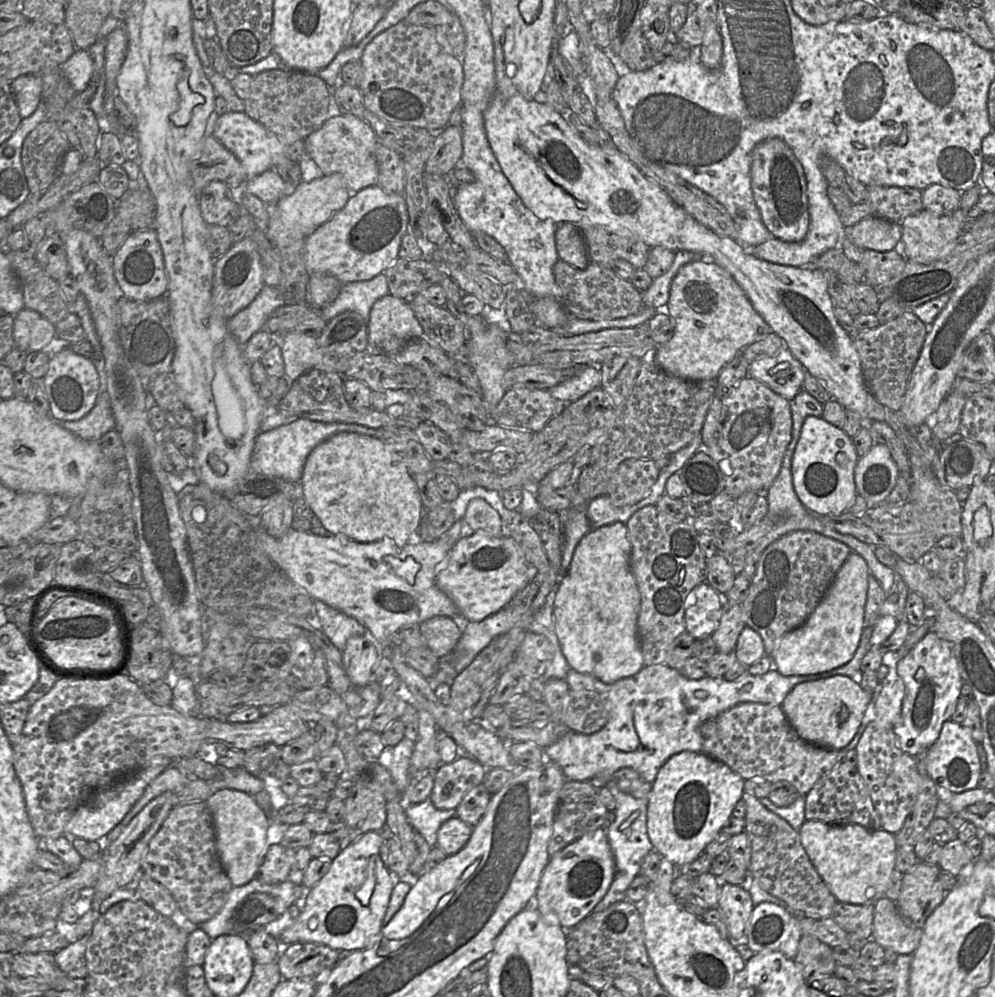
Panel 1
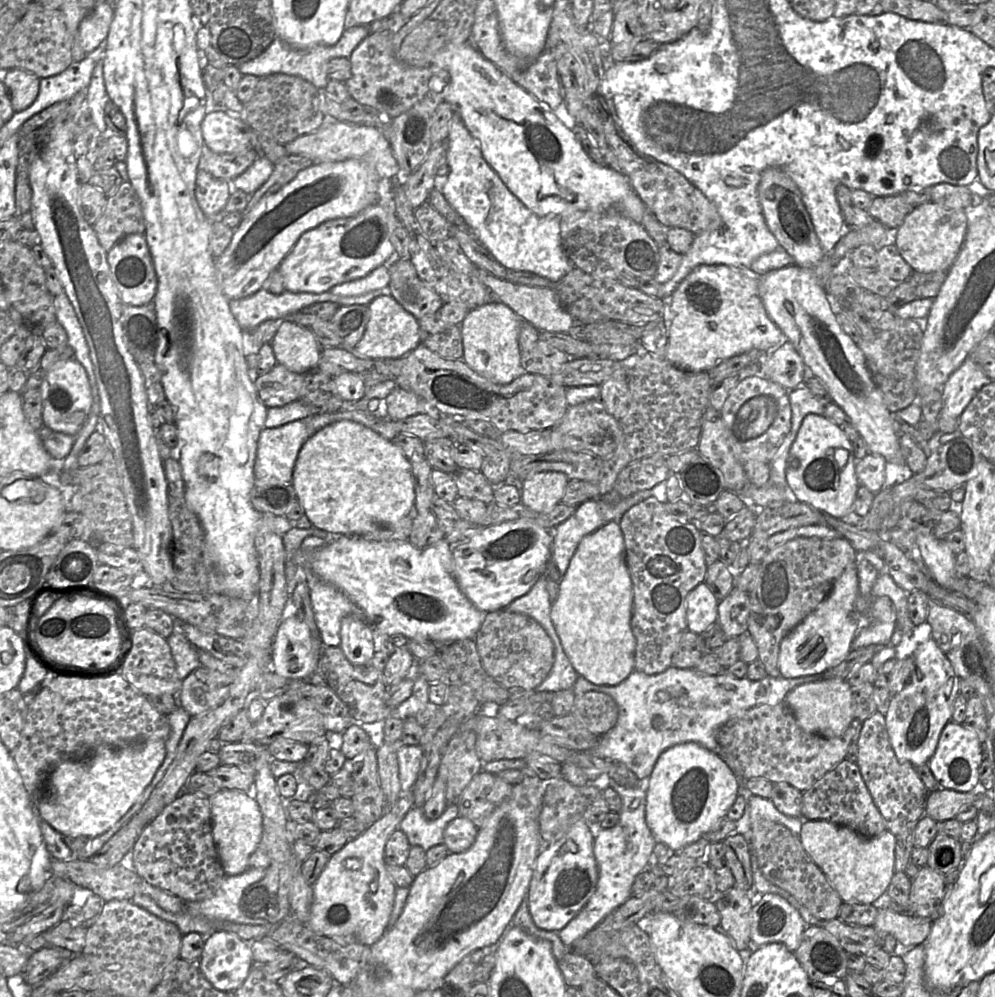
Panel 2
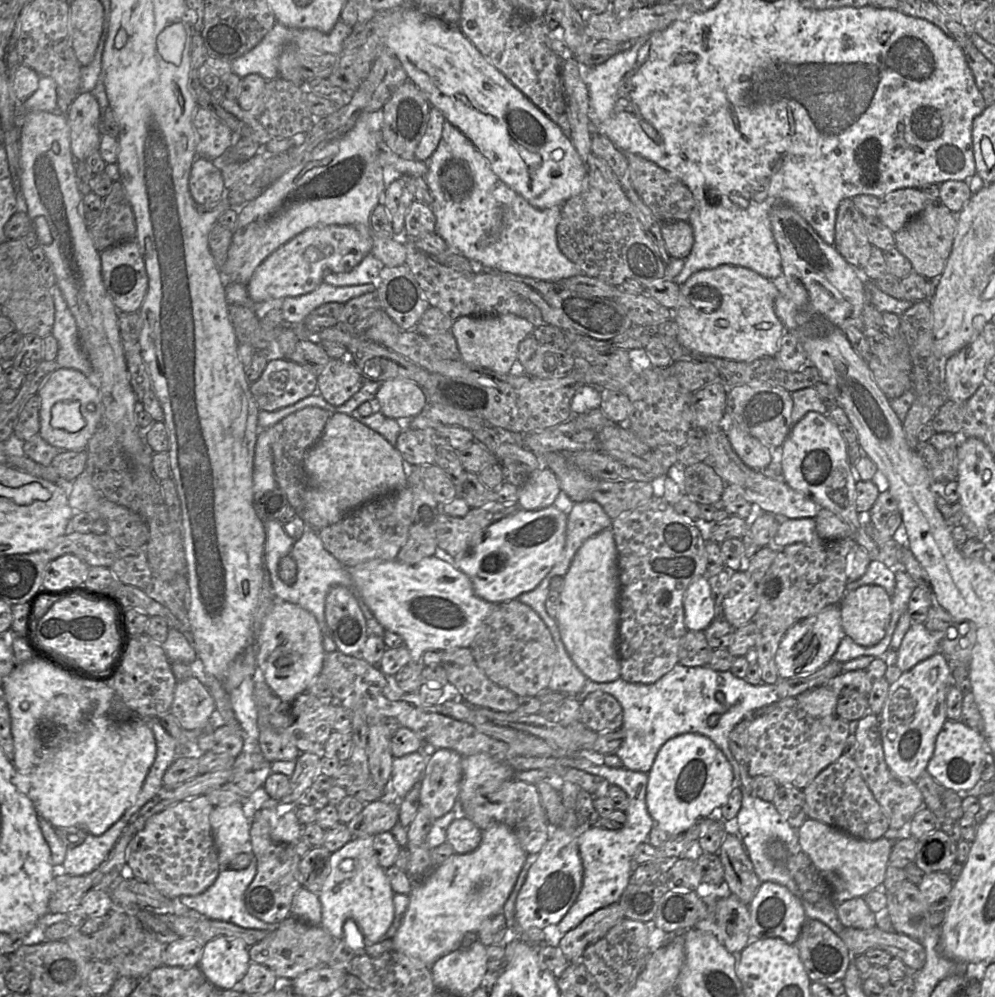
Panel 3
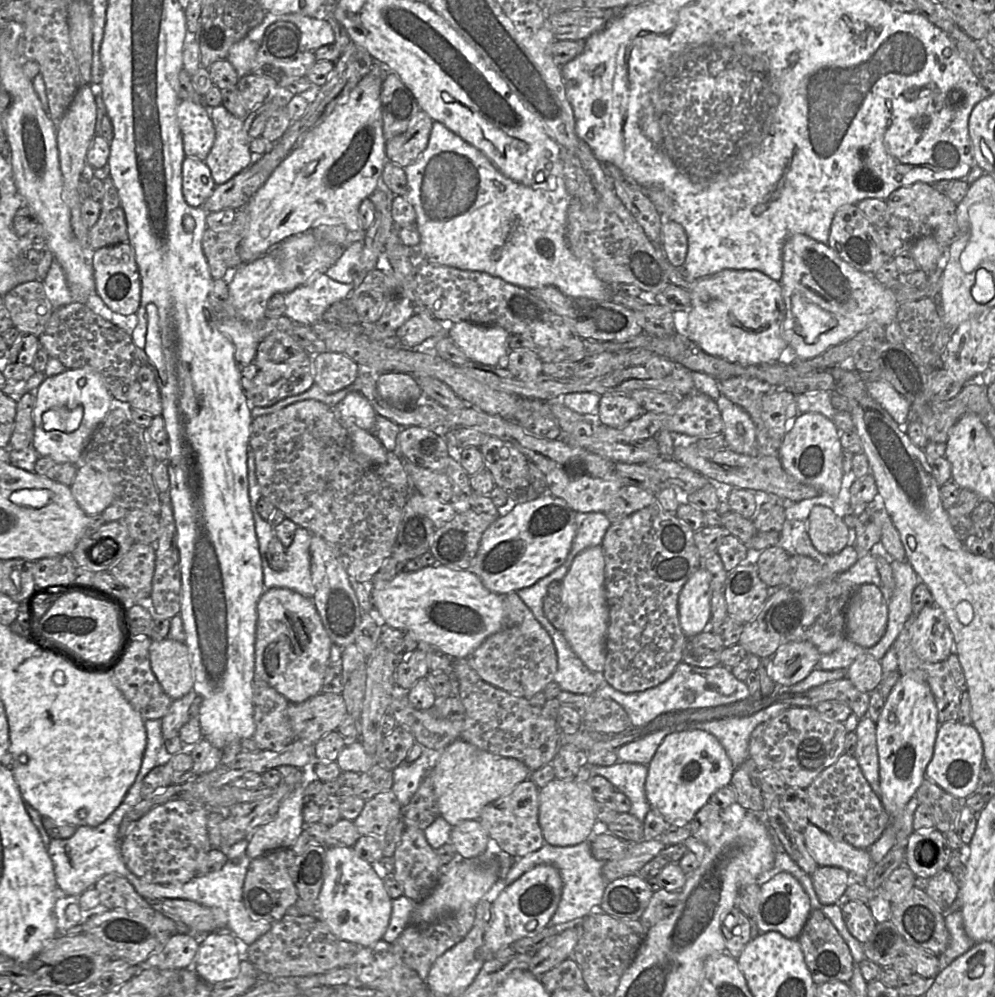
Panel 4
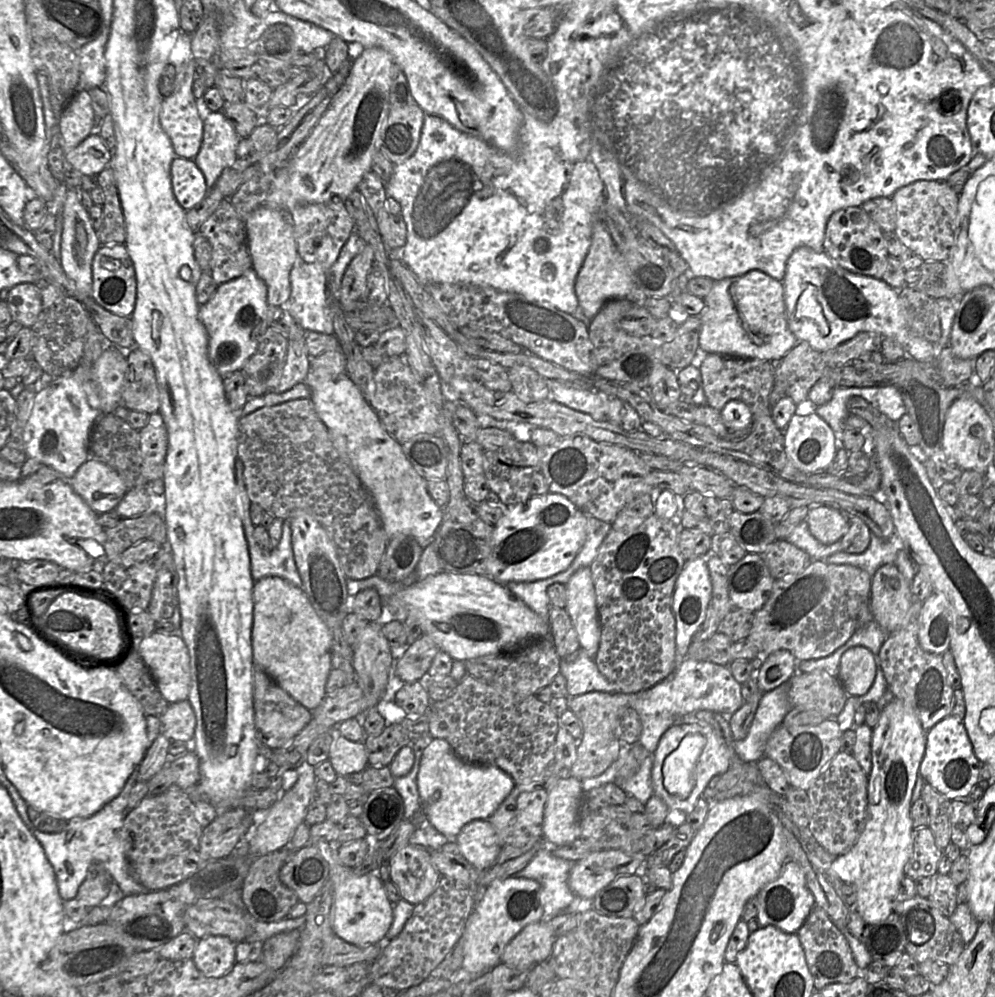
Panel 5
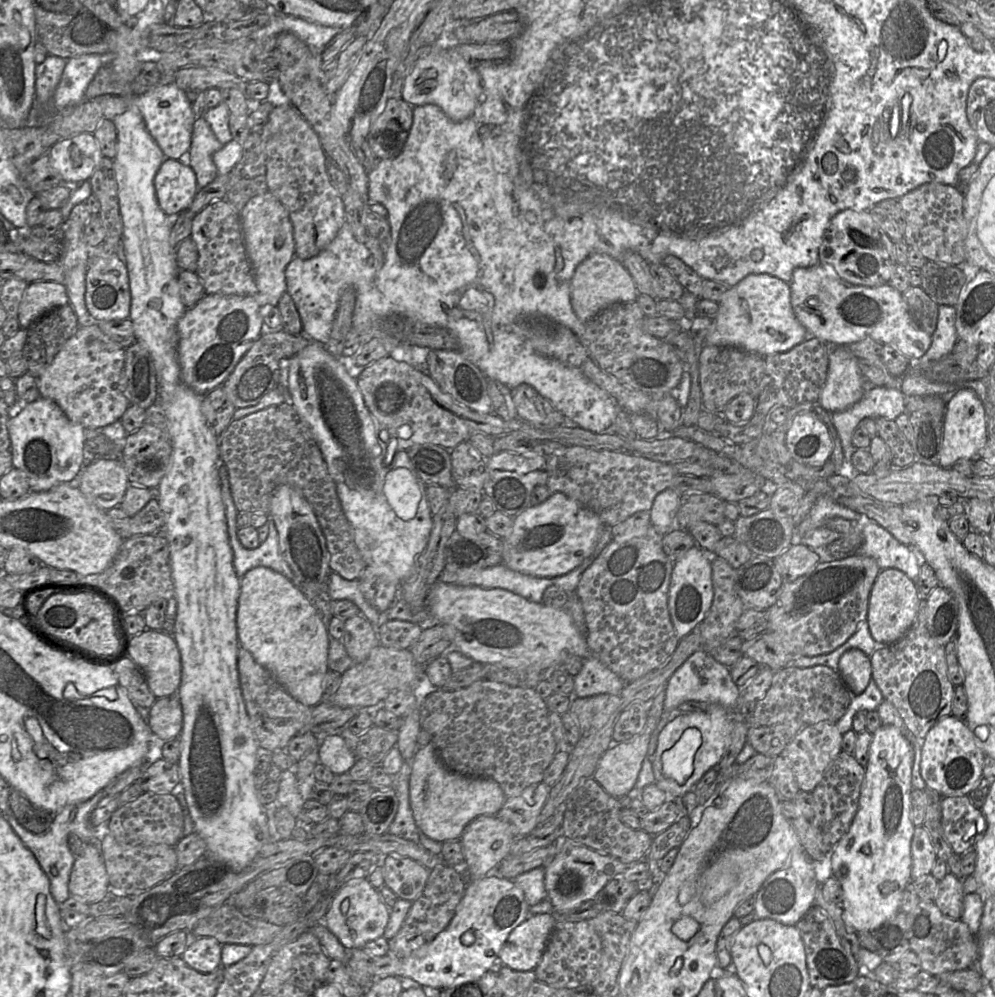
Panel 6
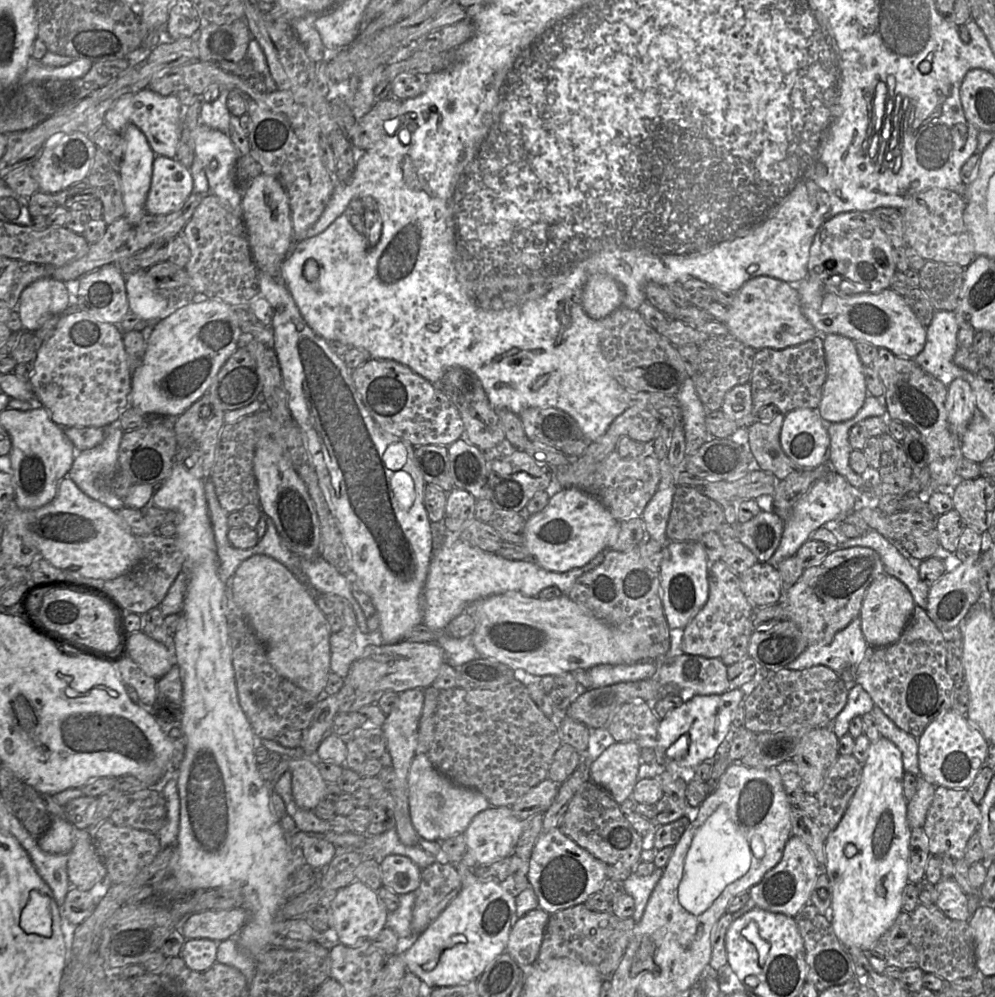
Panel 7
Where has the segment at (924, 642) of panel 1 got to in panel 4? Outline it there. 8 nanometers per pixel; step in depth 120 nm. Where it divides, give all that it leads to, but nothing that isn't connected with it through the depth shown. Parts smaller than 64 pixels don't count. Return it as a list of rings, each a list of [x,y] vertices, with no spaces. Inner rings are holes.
[[[900,675],[876,722],[880,801],[891,820],[900,814],[925,777],[939,727],[937,707],[929,686],[919,677]]]

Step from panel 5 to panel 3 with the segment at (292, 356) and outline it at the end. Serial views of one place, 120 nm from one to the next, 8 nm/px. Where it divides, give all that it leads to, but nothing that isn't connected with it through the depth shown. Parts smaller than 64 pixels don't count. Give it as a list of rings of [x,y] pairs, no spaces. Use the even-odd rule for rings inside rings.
[[[281,356],[269,357],[260,378],[250,384],[259,410],[276,411],[315,394],[315,373]]]

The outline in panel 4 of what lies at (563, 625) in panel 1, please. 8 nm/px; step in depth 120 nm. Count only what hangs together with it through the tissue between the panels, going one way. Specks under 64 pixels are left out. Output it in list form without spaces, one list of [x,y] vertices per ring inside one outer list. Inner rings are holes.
[[[602,545],[585,549],[573,560],[562,580],[560,602],[565,610],[563,635],[569,645],[594,672],[601,674],[606,661],[608,606],[605,592],[605,558]]]

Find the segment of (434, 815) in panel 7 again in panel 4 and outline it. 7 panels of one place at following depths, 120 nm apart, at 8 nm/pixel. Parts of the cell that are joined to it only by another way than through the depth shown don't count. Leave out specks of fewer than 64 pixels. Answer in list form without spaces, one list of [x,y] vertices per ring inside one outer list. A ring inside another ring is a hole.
[[[462,739],[452,742],[437,754],[430,769],[439,815],[452,827],[465,820],[479,819],[487,804],[509,795],[530,774],[529,768],[520,760],[481,750]]]

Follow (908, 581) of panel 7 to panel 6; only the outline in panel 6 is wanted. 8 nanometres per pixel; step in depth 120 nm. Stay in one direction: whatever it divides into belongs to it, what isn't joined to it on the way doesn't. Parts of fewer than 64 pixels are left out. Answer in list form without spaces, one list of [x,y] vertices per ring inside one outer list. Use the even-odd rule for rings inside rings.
[[[862,516],[862,522],[864,541],[861,546],[854,551],[835,554],[827,554],[823,547],[812,549],[821,556],[822,561],[820,562],[830,562],[852,555],[860,555],[875,560],[881,570],[895,568],[904,572],[912,581],[916,580],[921,566],[911,547],[899,542],[874,520]]]

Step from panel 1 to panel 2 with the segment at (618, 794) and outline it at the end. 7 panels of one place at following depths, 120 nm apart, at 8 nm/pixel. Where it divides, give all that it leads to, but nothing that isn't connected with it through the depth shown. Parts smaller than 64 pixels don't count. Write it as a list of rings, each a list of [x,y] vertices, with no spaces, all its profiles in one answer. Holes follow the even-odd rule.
[[[601,775],[597,780],[608,782],[622,799],[619,822],[612,828],[596,829],[593,852],[598,868],[598,881],[593,895],[579,913],[565,927],[557,932],[565,946],[572,946],[575,941],[598,926],[602,920],[631,897],[635,877],[648,868],[654,858],[653,849],[657,841],[650,831],[645,817],[646,790],[649,778],[640,780],[634,788],[619,785],[608,775]]]

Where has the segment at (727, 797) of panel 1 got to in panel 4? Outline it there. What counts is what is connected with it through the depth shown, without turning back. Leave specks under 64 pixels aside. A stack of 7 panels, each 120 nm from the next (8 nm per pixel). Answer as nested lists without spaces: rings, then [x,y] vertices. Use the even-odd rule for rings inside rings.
[[[693,729],[671,733],[648,765],[647,800],[669,825],[690,823],[712,794],[730,785],[734,769],[722,745],[708,732]]]

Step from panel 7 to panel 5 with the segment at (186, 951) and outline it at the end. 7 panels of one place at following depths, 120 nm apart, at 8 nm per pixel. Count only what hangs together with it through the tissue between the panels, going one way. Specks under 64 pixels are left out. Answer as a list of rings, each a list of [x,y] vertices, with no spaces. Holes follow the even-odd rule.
[[[208,936],[196,944],[193,962],[205,977],[219,978],[236,964],[236,943],[225,936]]]

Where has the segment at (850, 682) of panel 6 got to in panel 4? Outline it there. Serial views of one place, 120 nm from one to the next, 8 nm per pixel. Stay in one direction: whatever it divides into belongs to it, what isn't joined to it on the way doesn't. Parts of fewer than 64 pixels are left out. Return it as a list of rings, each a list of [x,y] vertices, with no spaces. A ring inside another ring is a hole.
[[[870,654],[858,656],[845,672],[846,678],[861,692],[877,689],[882,681],[880,661]]]

